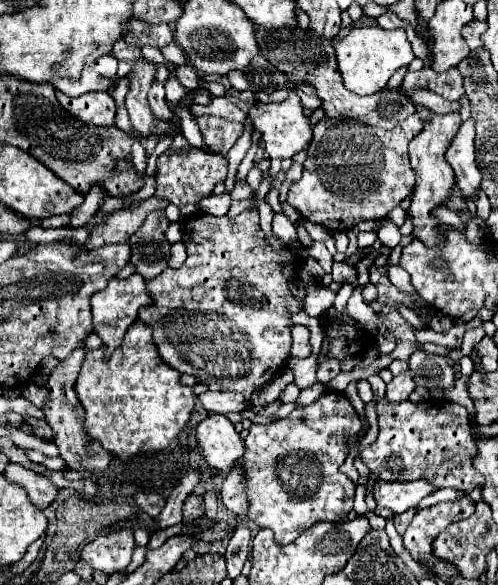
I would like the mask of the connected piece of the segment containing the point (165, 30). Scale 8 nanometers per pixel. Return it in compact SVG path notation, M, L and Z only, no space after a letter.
M132 18L132 44L136 40L136 44L142 48L142 46L154 46L158 50L162 50L164 46L168 46L172 42L172 30L168 24L146 24L146 22L140 22L136 18Z

